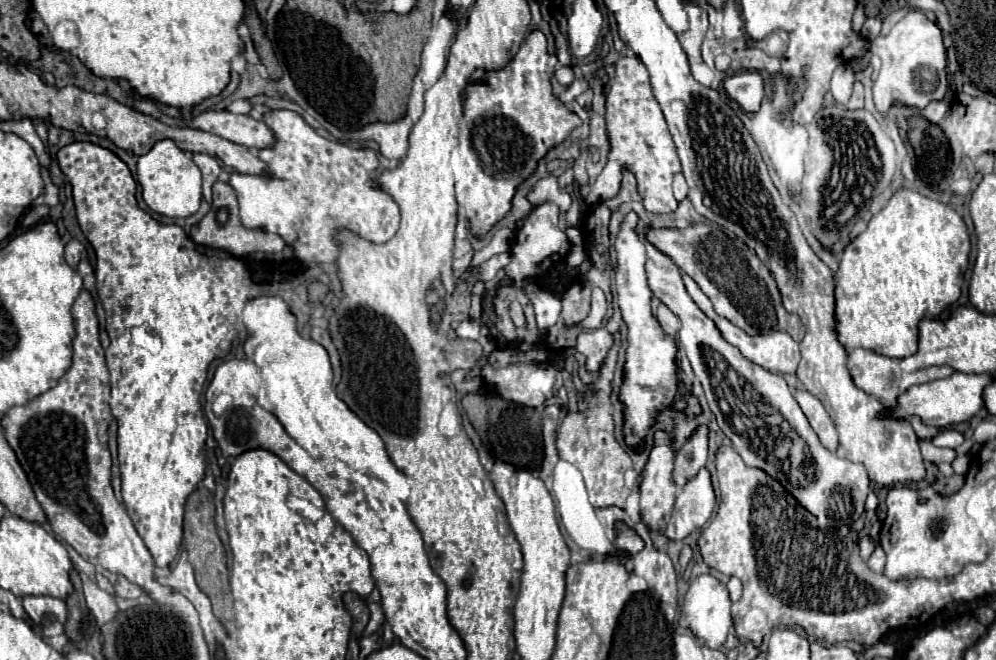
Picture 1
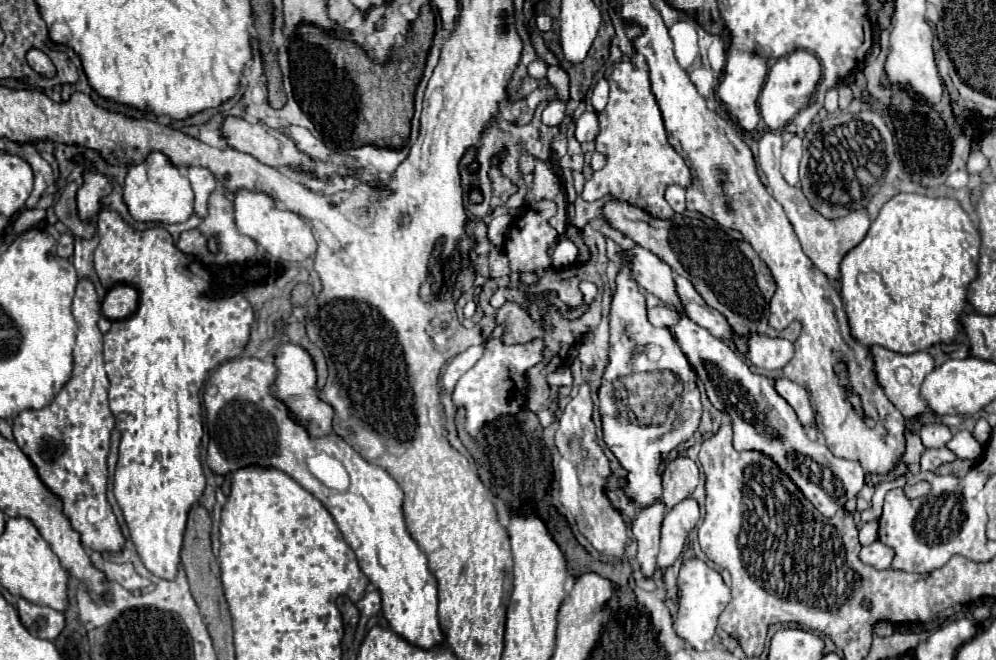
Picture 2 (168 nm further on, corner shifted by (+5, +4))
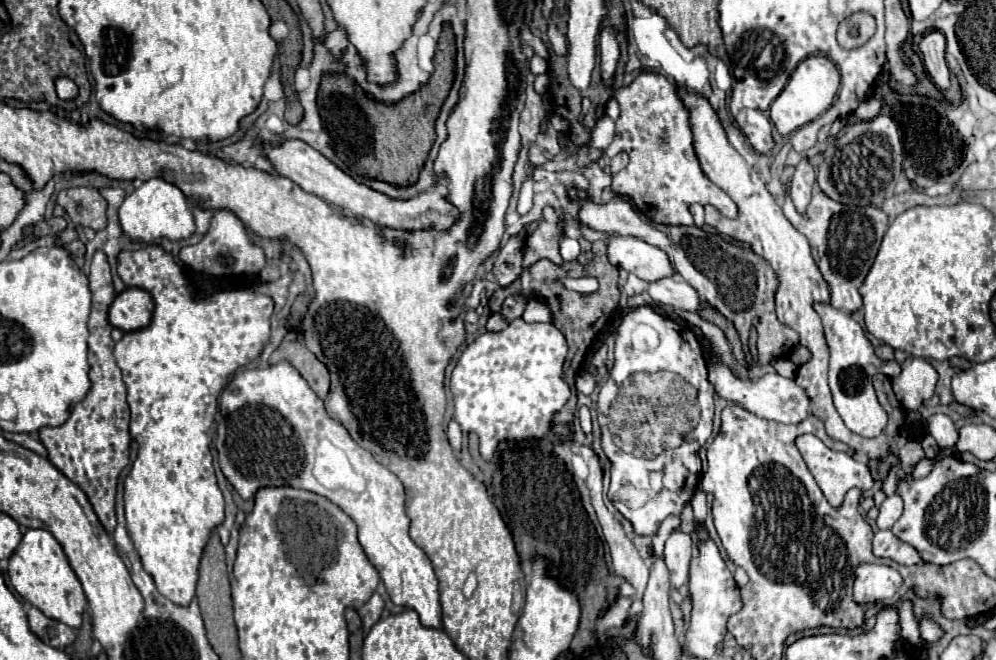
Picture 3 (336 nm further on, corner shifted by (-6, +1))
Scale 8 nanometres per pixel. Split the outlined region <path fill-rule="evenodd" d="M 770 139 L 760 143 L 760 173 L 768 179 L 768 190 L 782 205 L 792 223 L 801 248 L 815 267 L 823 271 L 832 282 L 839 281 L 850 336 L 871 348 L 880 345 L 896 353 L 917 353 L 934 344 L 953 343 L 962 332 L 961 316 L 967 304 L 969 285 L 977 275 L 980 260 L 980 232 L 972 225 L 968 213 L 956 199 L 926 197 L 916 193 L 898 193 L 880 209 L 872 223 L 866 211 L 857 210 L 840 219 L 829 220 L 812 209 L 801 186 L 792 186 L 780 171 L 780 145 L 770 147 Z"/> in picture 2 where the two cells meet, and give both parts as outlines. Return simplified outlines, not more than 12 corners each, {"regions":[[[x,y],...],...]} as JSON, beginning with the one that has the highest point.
{"regions":[[[760,143],[758,169],[804,253],[832,282],[864,239],[865,210],[836,220],[812,209],[780,171],[780,145]],[[898,193],[840,262],[850,336],[953,343],[980,232]]]}

